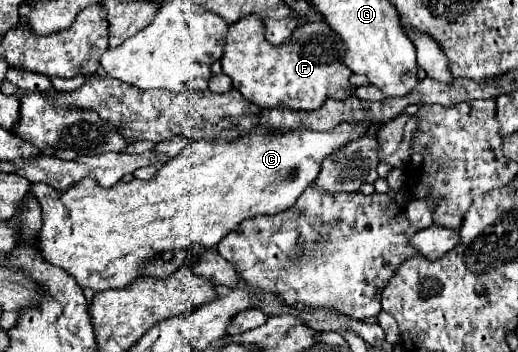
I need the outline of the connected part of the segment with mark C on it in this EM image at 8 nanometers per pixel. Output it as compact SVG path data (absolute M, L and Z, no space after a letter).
M344 123L328 133L300 131L300 139L292 139L292 133L270 135L264 127L256 127L256 131L246 133L236 141L190 141L190 145L170 163L164 163L150 181L120 181L110 189L102 189L96 181L84 179L66 191L56 191L54 187L36 183L32 185L32 195L42 207L42 229L38 231L34 245L44 261L64 269L82 289L90 287L98 293L124 287L140 277L144 263L158 253L156 247L162 247L162 251L182 251L192 245L216 249L220 239L234 231L244 219L276 215L290 209L298 195L316 179L320 163L330 157L334 149L362 137L364 129L366 127L360 123Z

